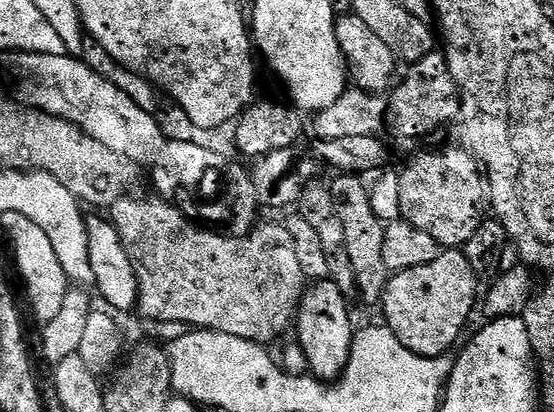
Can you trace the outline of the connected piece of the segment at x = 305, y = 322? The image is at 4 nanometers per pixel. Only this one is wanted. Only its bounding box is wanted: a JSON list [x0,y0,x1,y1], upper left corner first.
[293,281,353,381]

